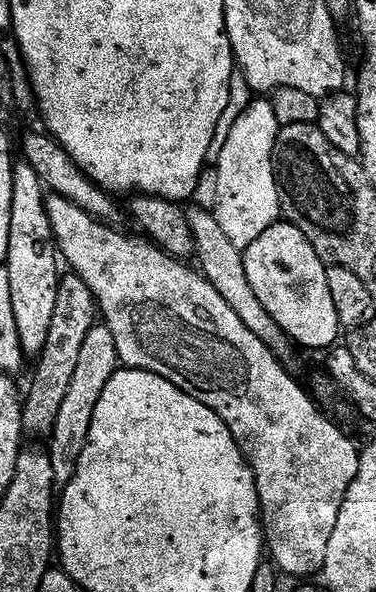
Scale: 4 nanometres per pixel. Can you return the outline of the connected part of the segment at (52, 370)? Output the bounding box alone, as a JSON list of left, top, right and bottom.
[23,273,97,436]

